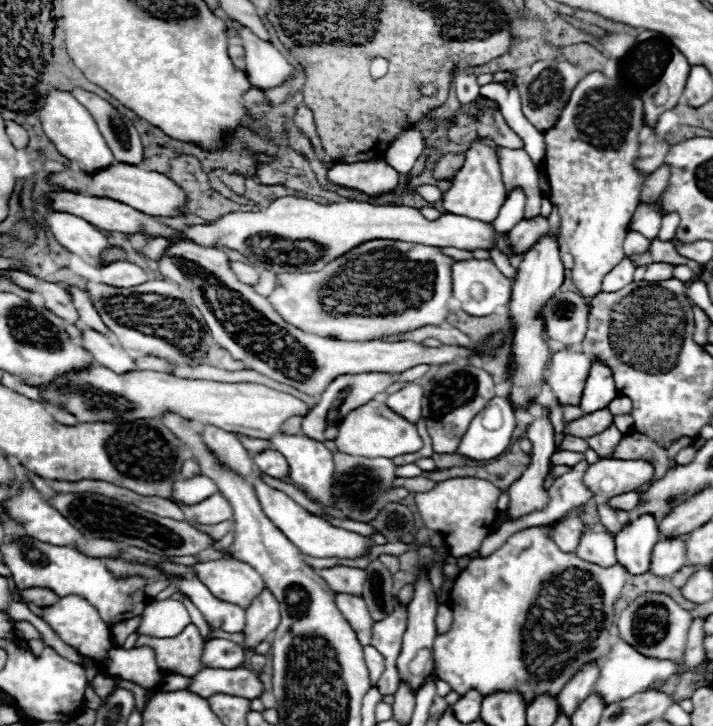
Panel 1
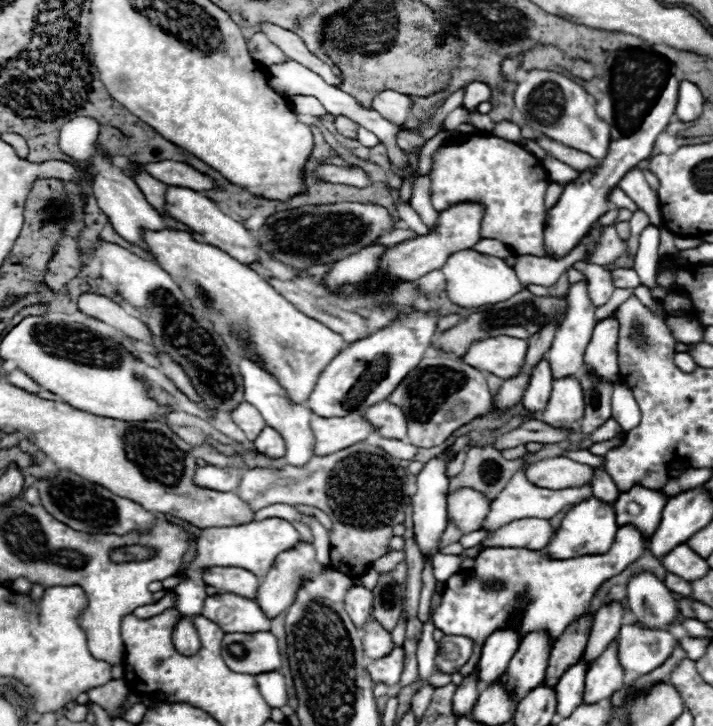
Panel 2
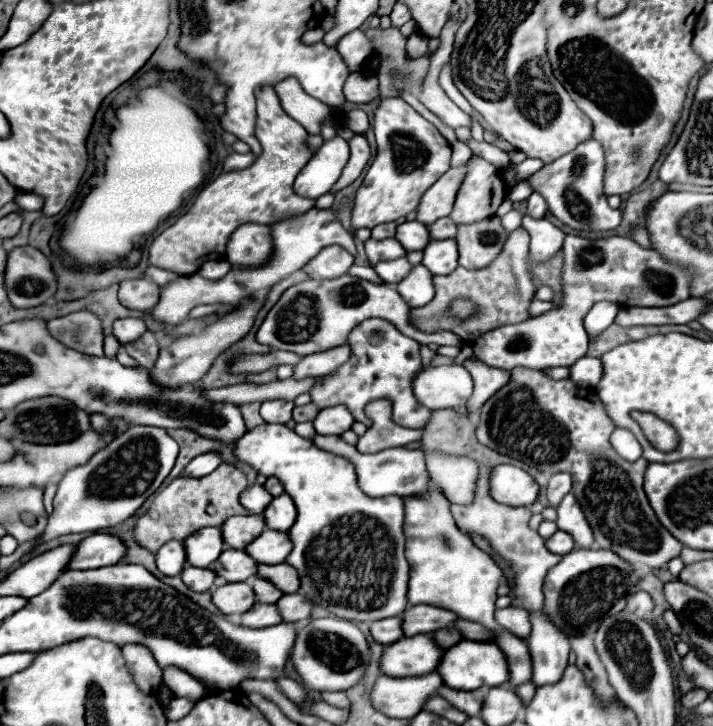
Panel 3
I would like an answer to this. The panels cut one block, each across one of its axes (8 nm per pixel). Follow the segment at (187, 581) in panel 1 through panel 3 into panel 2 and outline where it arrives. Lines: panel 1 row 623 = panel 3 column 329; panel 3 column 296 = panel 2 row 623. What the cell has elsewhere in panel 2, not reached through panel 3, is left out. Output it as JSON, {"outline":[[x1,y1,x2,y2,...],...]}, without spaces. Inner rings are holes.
{"outline":[[228,592,208,596,202,616,216,622,224,632,264,632,270,628,270,620,254,600]]}

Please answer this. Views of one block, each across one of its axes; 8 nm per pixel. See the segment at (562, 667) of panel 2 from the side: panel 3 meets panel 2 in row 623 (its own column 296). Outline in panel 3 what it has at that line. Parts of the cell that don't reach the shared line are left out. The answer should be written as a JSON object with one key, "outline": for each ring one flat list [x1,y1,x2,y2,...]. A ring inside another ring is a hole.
{"outline":[[262,564,262,566,258,566,256,576,272,582,284,594,294,594,294,592,298,592,298,586,300,586,298,574,288,564,276,564,276,566]]}

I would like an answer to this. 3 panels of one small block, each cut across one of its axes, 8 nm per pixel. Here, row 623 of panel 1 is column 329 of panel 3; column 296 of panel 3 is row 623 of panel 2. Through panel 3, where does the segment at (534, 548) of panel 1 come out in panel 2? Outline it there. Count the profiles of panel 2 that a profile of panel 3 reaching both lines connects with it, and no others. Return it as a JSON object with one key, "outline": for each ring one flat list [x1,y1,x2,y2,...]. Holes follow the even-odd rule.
{"outline":[[632,526,620,528,612,548,602,556,556,560,546,552,532,552,528,548,486,548,478,558,474,558,472,570,462,570,448,578,442,604,434,612,434,626,444,634,468,636,474,642,470,660,460,668,460,674,466,678,476,668,486,638,510,624,520,600,528,602,518,620,520,638,524,638,528,632,544,630,554,644,572,620,588,614,588,606,596,594,596,588,600,588,600,584,612,576,624,572,624,568,636,562,646,550,648,542,644,542,642,534],[494,584,500,584,502,588,496,590,492,588]]}

